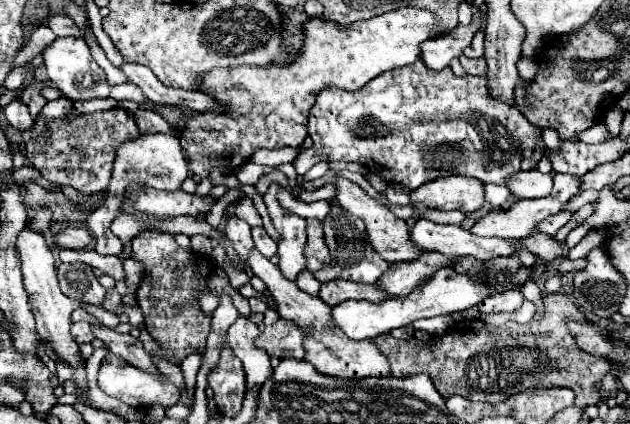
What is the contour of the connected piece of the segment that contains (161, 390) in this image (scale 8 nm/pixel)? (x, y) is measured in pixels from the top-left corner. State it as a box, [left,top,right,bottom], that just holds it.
[98,359,180,407]

